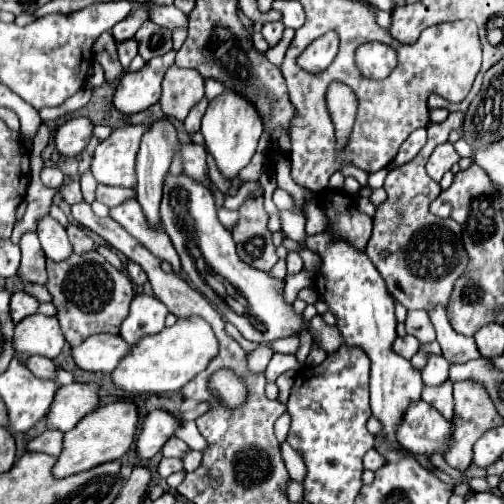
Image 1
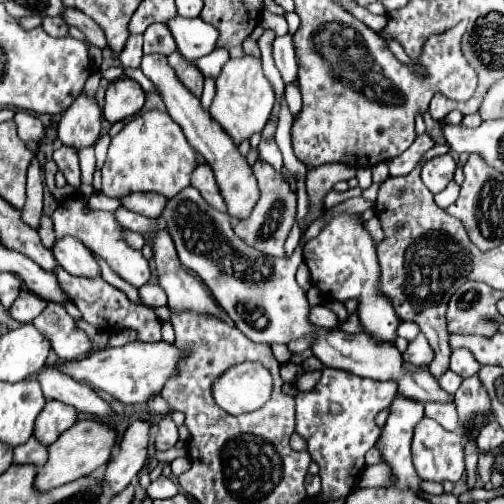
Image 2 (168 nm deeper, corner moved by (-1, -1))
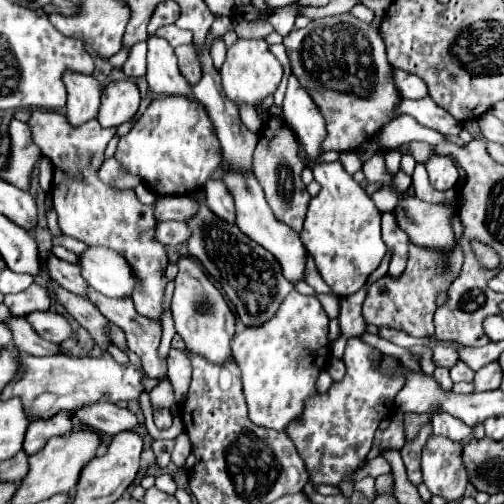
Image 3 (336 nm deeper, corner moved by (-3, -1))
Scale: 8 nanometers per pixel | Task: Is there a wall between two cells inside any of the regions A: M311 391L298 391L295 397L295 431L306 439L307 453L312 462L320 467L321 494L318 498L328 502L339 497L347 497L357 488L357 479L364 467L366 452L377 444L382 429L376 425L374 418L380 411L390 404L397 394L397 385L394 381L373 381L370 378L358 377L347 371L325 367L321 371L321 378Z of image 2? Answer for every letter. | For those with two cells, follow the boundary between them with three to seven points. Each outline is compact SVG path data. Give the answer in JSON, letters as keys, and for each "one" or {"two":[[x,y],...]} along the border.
{"A":"one"}

